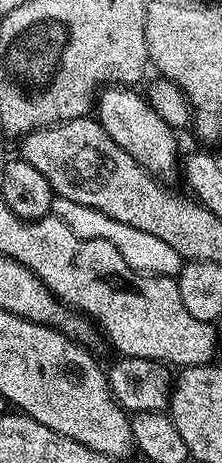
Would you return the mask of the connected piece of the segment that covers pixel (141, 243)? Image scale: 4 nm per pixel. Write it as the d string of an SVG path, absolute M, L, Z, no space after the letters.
M54 195L50 198L50 213L68 223L68 227L72 227L77 237L83 237L86 241L104 239L112 243L112 247L116 247L120 255L124 255L126 262L139 273L155 277L174 277L182 269L184 258L176 251L172 251L172 247L168 247L164 239L156 239L156 235L150 235L148 231L138 231L136 227L120 223L92 207L84 207L84 203L72 203L72 199Z

